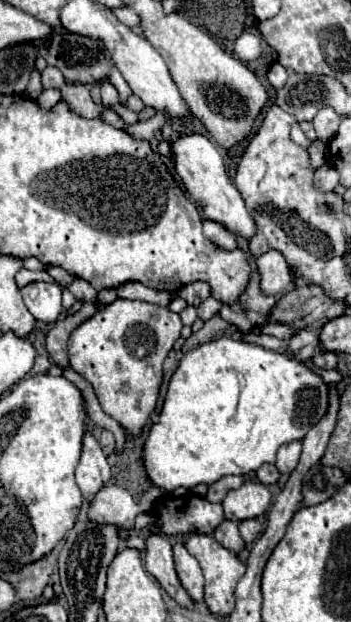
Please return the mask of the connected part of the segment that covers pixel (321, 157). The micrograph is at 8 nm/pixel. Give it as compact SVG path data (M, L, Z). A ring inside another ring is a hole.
M319 139L311 141L311 145L307 147L307 153L309 153L309 163L313 169L319 169L323 163L325 163L325 155L327 155L327 145Z

